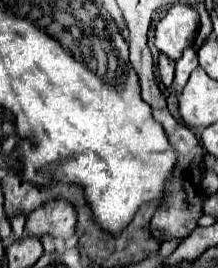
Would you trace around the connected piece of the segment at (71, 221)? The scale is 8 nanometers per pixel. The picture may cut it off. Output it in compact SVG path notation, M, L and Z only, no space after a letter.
M53 198L29 214L25 230L31 236L51 234L53 238L61 236L67 240L75 232L75 224L77 224L77 212L73 204L63 198Z

